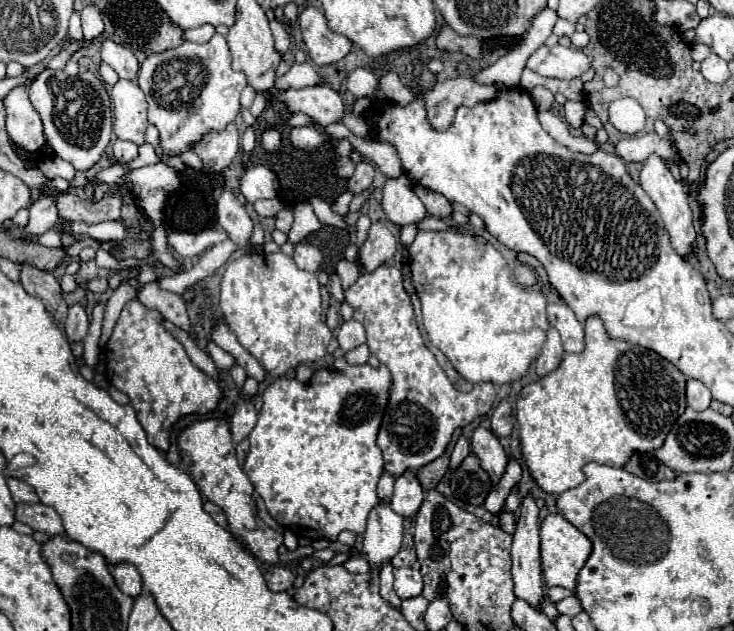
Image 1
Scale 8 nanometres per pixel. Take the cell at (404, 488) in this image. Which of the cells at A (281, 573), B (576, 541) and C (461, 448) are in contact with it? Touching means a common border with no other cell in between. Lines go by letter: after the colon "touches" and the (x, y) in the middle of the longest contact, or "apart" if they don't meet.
A: apart
B: apart
C: apart

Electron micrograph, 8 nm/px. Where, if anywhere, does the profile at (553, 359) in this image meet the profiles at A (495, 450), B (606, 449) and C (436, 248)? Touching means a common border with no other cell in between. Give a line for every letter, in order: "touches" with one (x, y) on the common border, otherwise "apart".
A: apart
B: touches (554, 369)
C: touches (543, 344)

